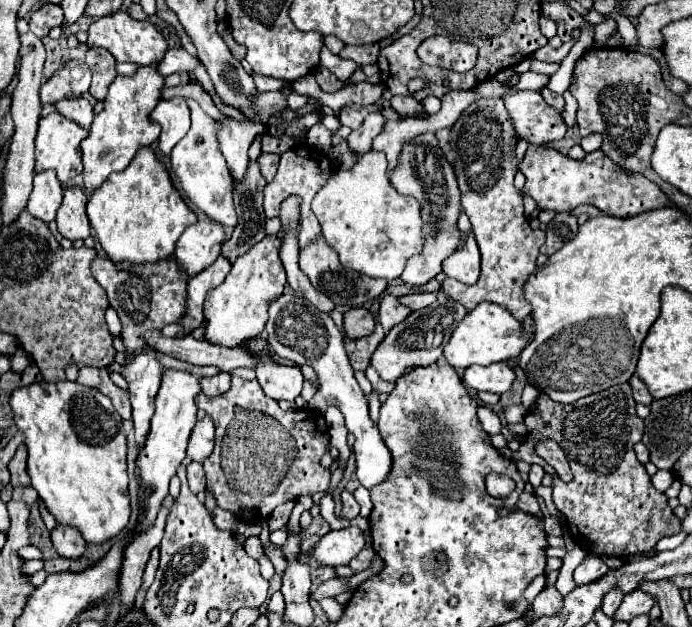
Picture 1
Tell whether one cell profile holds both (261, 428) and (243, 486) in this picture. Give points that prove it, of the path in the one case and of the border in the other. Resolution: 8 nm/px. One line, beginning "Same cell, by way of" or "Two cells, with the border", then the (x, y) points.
Same cell, by way of (253, 457)

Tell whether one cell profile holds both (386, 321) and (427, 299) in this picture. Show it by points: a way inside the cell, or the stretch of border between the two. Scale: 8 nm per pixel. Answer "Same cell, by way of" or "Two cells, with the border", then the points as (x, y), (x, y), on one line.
Two cells, with the border (398, 299), (398, 301), (402, 305), (409, 307), (413, 312)

